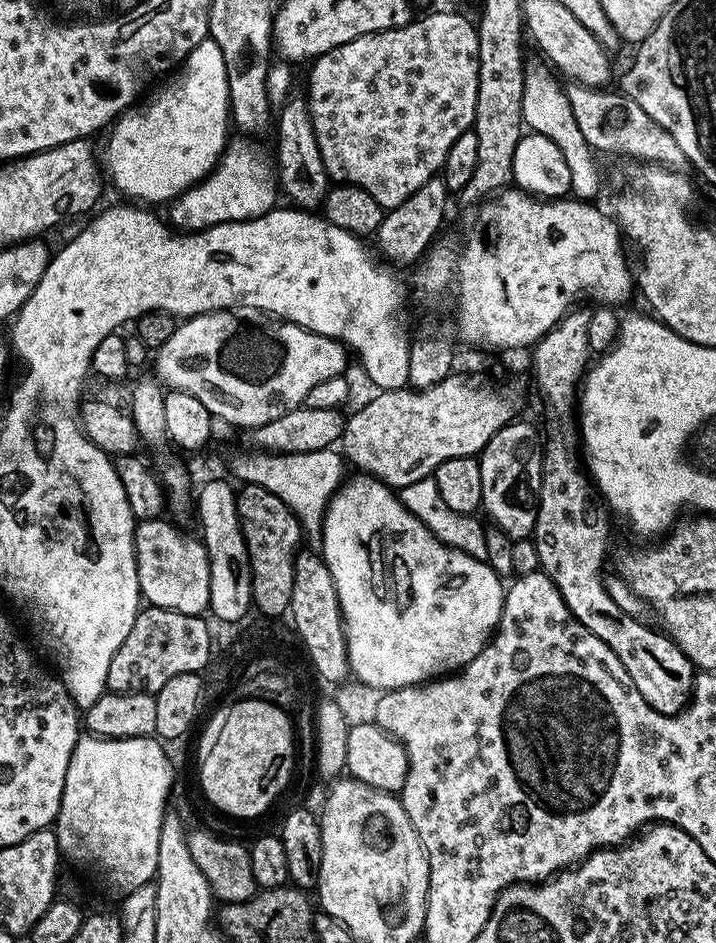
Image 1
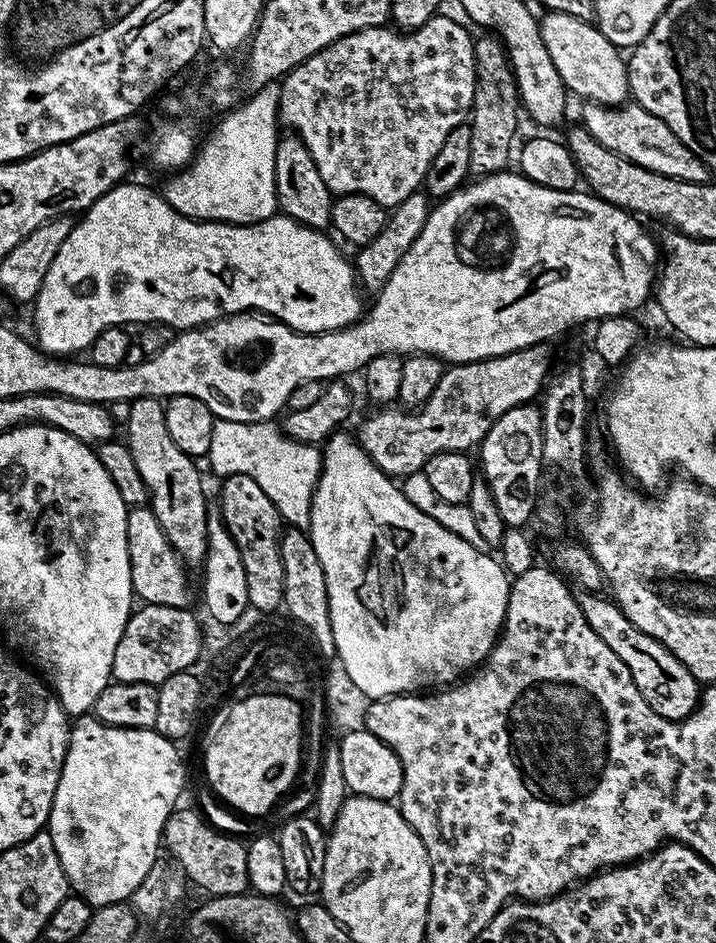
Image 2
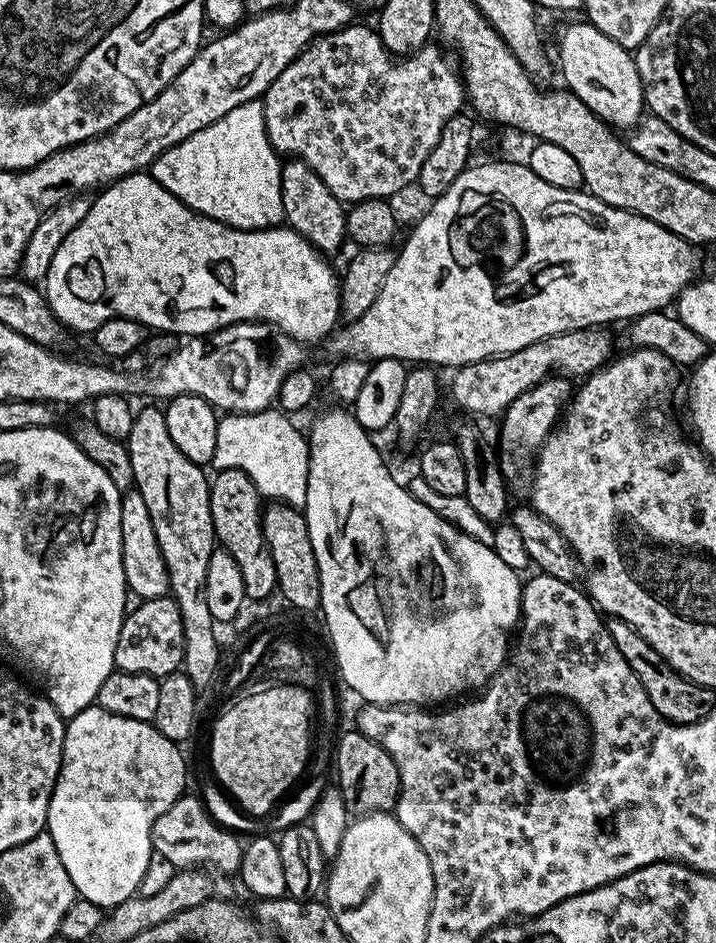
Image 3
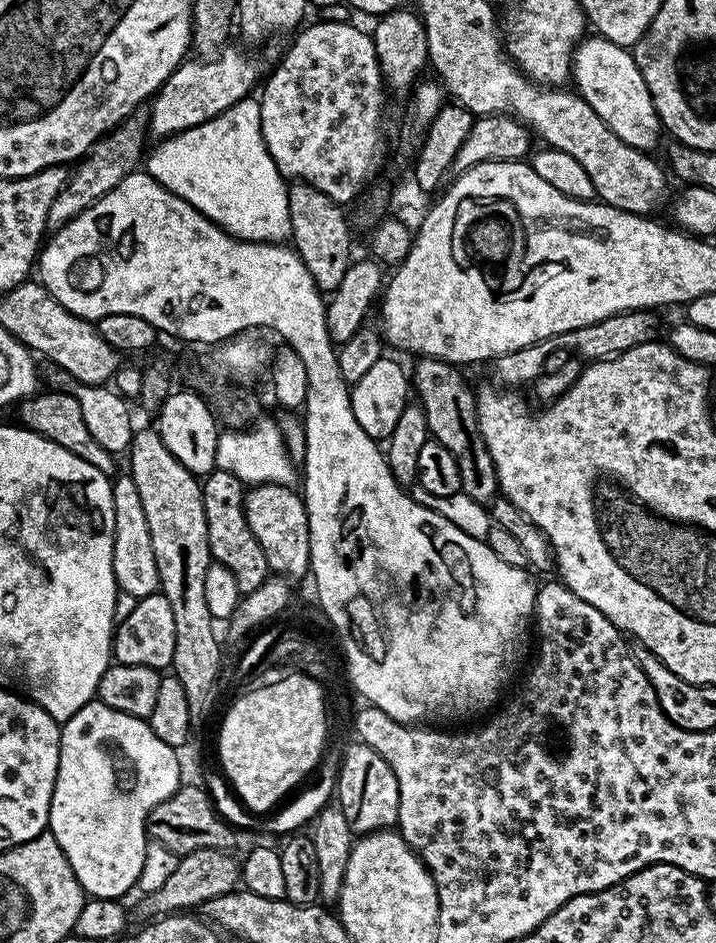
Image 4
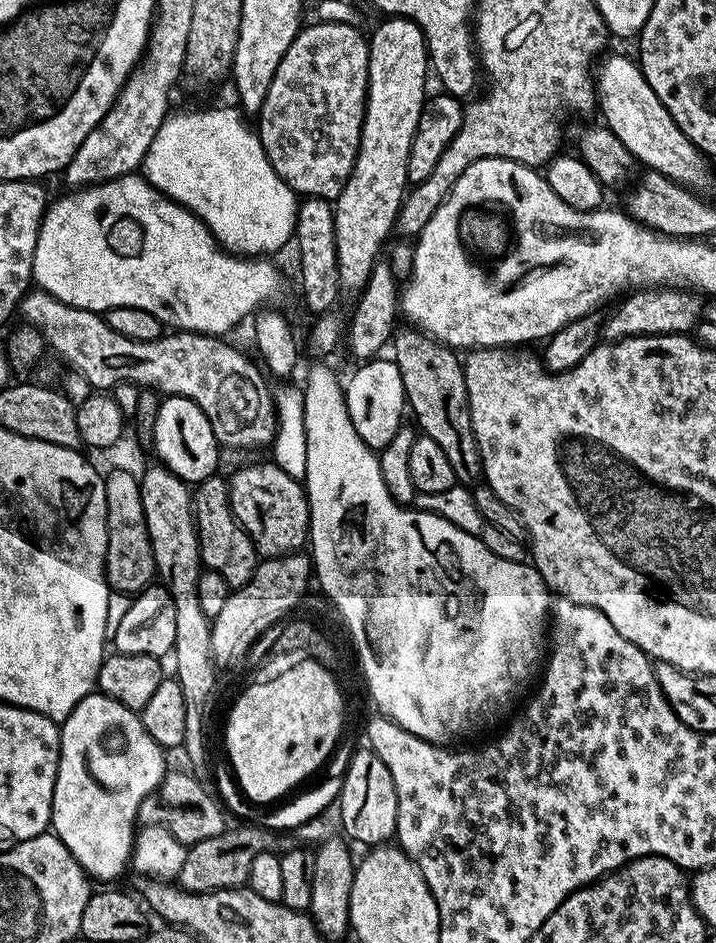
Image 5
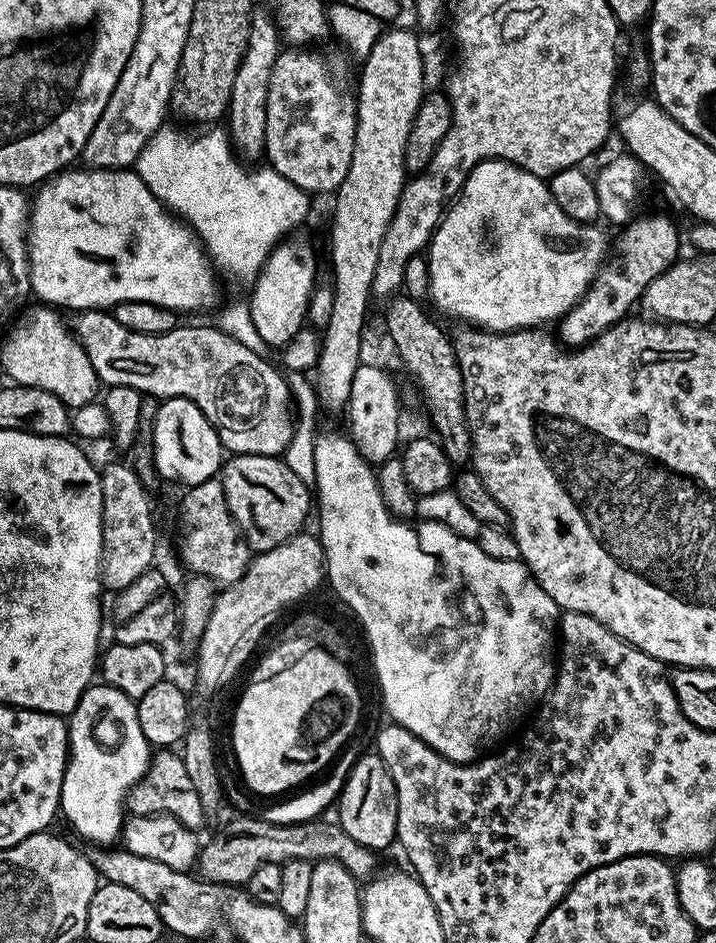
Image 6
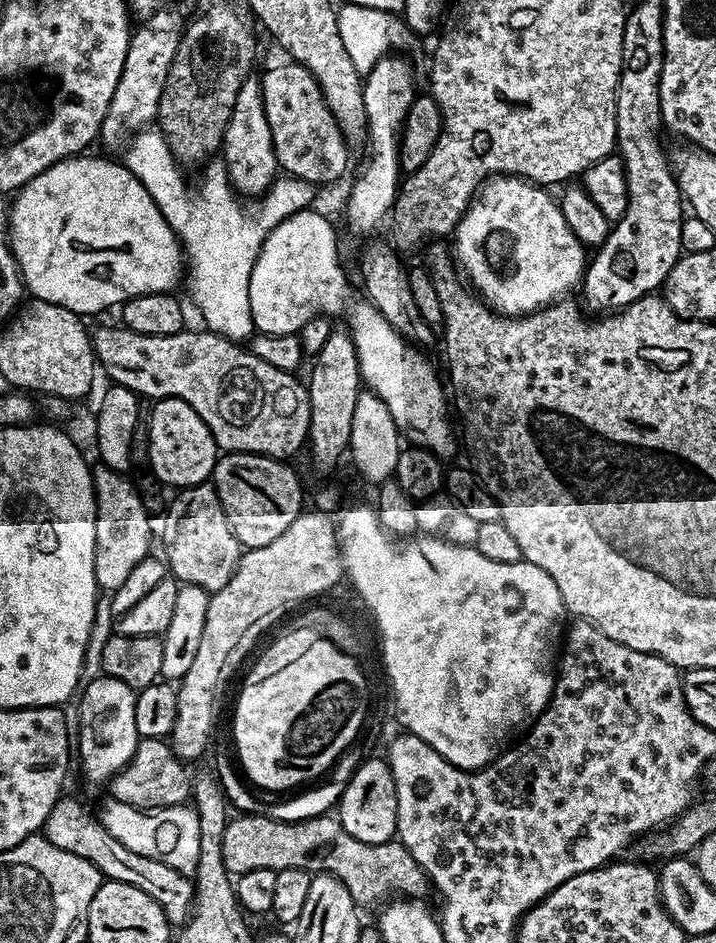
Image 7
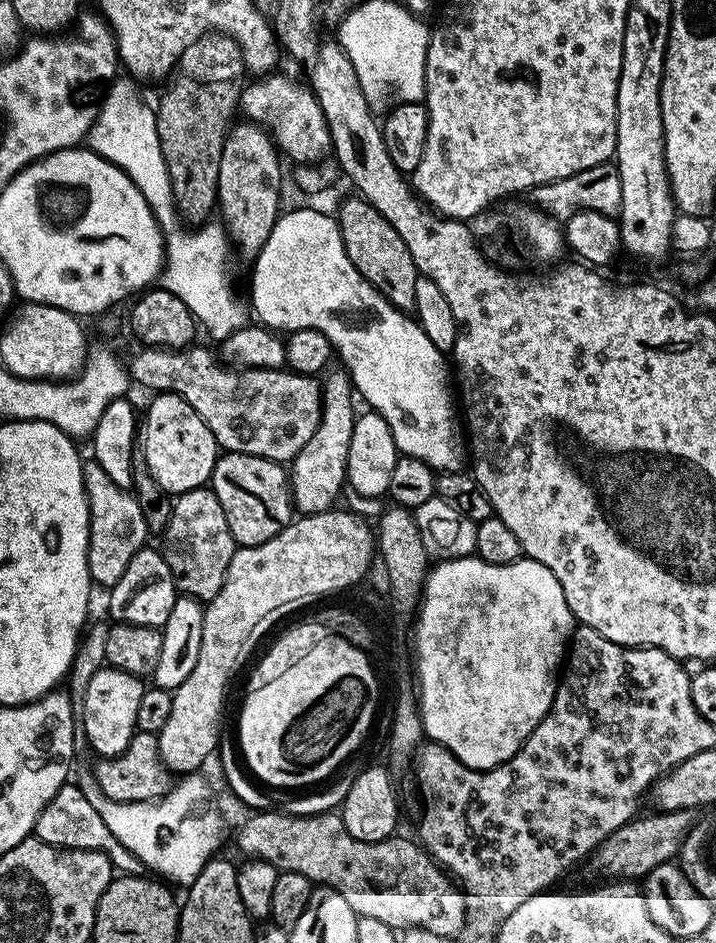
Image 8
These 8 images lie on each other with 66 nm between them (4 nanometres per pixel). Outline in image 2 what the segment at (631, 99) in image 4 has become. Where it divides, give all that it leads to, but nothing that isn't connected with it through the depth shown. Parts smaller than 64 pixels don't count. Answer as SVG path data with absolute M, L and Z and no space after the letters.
M548 12L545 17L540 20L542 42L546 42L546 50L550 50L554 66L558 66L565 89L573 97L581 96L584 102L609 106L625 103L630 96L628 65L621 49L615 48L595 23L579 20L577 16L565 12Z

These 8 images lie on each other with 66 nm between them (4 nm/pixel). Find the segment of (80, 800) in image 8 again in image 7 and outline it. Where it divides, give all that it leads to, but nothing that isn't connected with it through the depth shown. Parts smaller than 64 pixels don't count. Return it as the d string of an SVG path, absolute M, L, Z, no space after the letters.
M69 794L61 795L56 801L54 810L46 818L42 835L44 839L50 841L58 850L70 850L70 854L78 854L78 858L86 858L100 871L104 880L117 880L126 882L130 886L138 886L138 890L143 890L145 894L150 894L158 906L166 914L169 924L180 926L187 921L194 899L194 884L179 871L177 865L169 864L167 860L137 850L131 843L114 838L111 827L96 820L84 809L84 804L80 800L75 800Z

